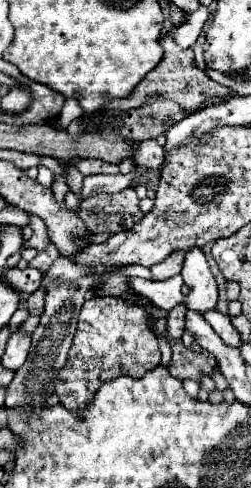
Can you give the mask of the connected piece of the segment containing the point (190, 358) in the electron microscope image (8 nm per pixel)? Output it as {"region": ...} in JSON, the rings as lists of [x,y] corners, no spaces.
{"region":[[[171,342],[171,348],[173,348],[173,368],[169,368],[169,372],[179,380],[185,378],[199,380],[201,374],[211,374],[213,368],[217,366],[217,360],[207,350],[193,352],[187,350],[181,342]]]}

